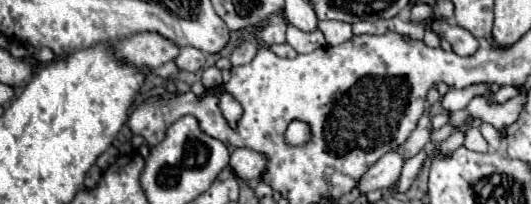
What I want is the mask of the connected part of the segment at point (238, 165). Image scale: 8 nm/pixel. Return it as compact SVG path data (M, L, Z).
M235 149L231 153L229 167L233 169L233 173L239 179L253 181L253 179L257 179L263 173L265 157L261 157L261 153L253 153L251 149Z

